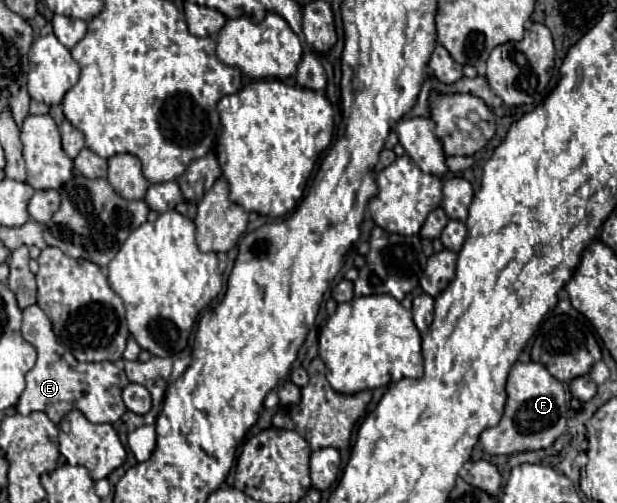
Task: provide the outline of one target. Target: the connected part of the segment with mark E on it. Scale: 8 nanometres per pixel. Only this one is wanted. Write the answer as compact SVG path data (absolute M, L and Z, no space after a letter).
M38 305L26 307L22 311L22 337L36 347L38 359L36 365L26 373L26 389L22 391L16 405L18 413L28 415L32 411L42 411L54 423L60 423L60 419L72 409L82 411L86 419L92 423L114 423L124 415L126 405L122 401L122 389L128 385L126 373L110 361L102 363L76 361L70 349L58 343L50 319L42 313Z

